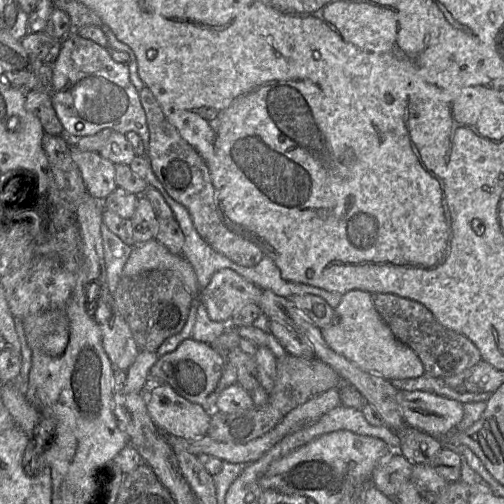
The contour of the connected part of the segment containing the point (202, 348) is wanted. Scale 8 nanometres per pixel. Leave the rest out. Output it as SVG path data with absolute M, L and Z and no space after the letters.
M191 338L182 341L174 351L158 357L149 371L149 377L170 385L178 395L201 405L208 412L215 410L220 392L237 382L236 369L225 357L210 344Z

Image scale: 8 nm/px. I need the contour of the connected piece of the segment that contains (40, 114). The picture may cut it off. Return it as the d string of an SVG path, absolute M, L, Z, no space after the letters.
M31 90L26 93L24 106L39 119L46 134L61 135L63 133L64 129L53 108L50 93Z

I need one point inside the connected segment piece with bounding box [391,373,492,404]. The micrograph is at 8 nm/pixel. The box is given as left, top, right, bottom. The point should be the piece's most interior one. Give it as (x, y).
(426, 382)

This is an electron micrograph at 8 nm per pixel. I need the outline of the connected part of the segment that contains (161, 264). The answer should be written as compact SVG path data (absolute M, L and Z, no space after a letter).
M156 239L135 245L122 269L122 277L132 277L151 270L170 270L194 297L200 292L196 273L183 255L172 254Z

